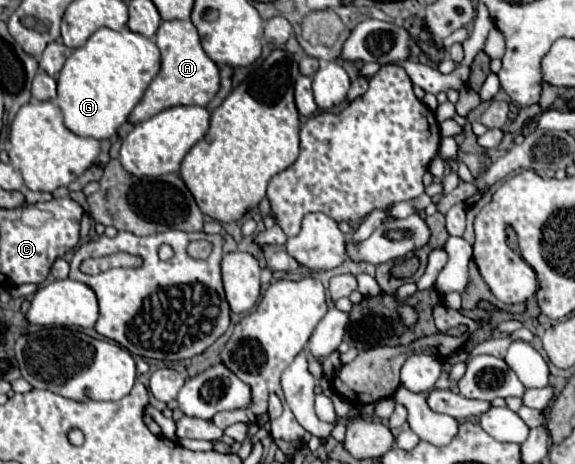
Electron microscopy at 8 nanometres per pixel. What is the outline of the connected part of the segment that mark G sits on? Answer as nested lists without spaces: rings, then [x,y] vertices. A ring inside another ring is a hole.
[[[110,28],[96,30],[88,42],[72,52],[64,68],[58,74],[58,106],[64,114],[64,124],[78,136],[90,136],[96,140],[112,138],[126,122],[132,108],[142,100],[148,84],[160,70],[160,50],[154,40],[122,28],[120,32]]]

